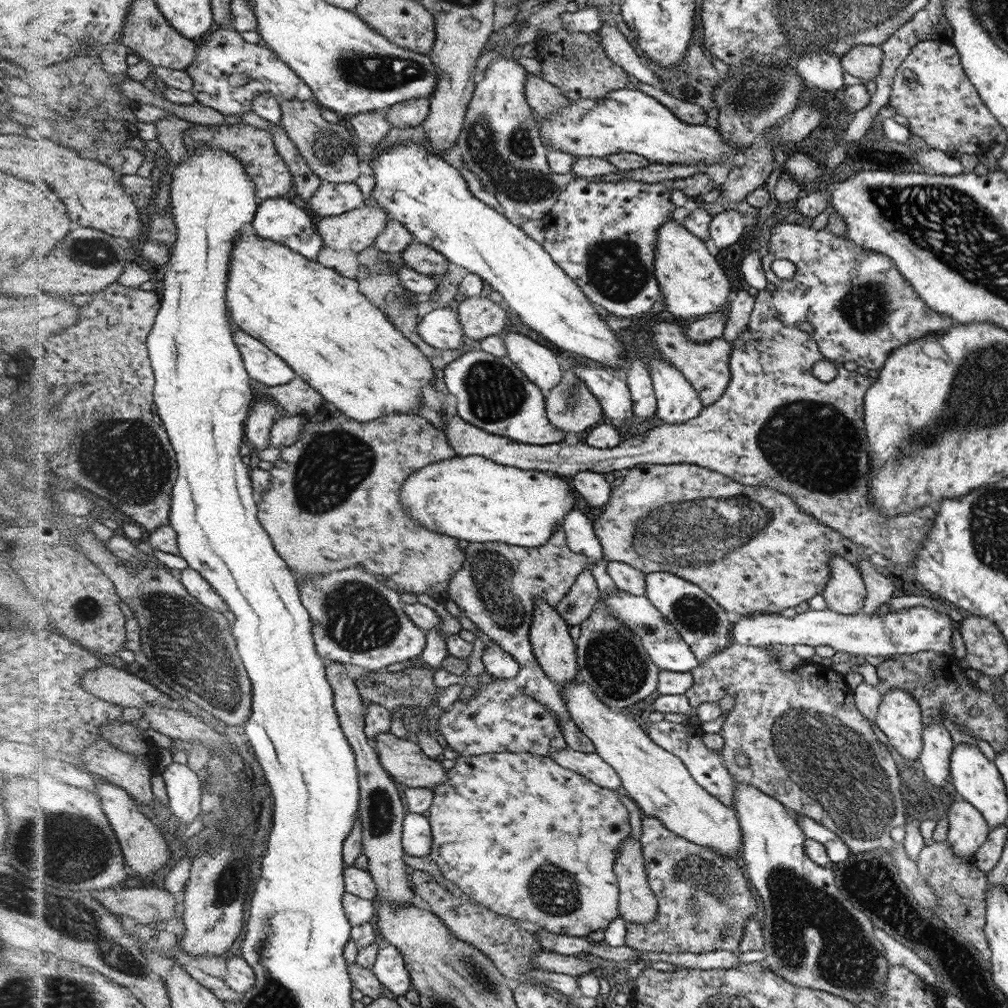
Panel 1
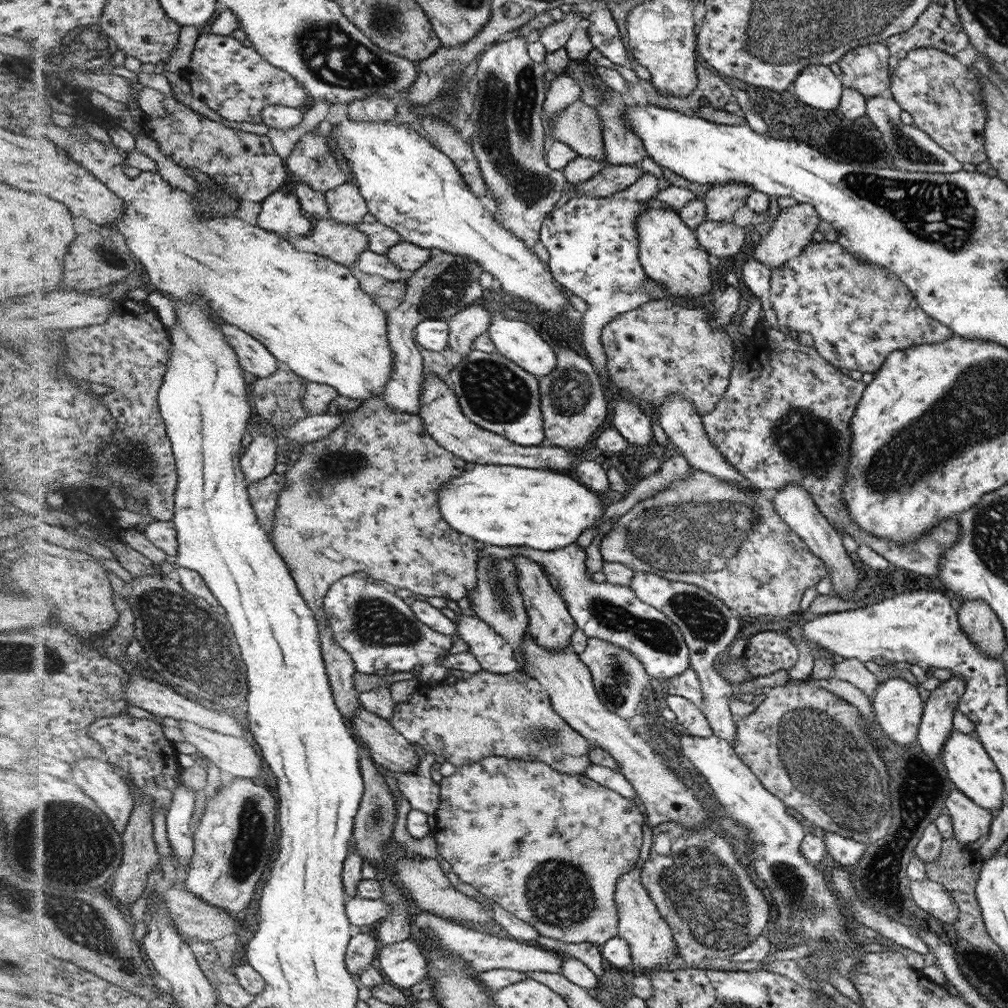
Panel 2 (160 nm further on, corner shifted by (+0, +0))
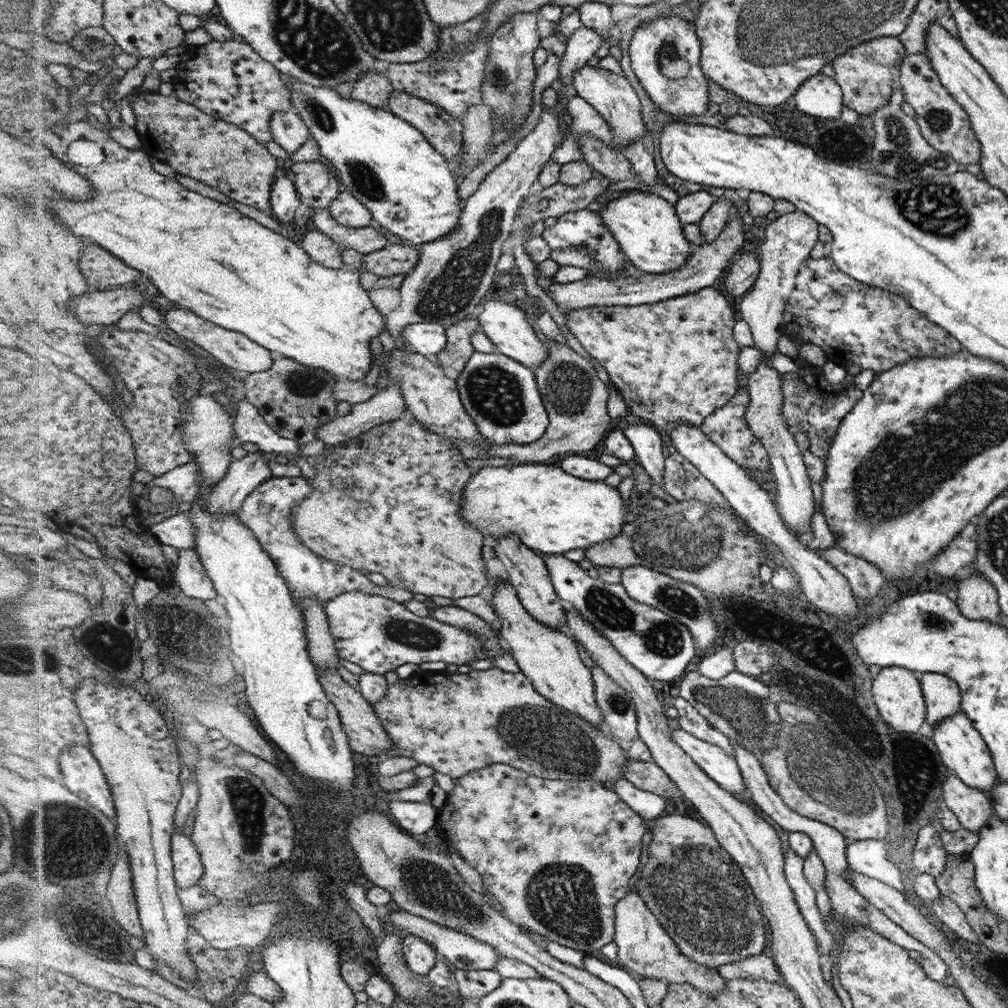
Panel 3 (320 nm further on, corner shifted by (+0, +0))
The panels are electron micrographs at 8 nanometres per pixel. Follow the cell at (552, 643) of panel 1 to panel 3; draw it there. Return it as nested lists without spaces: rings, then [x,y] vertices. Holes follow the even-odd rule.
[[[515,534],[508,535],[508,538],[496,538],[496,546],[494,552],[496,557],[506,569],[508,580],[516,588],[517,594],[520,596],[520,601],[524,607],[535,619],[542,621],[546,626],[552,628],[560,628],[564,624],[564,610],[560,604],[560,596],[556,596],[552,588],[552,578],[546,570],[546,564],[540,556],[536,556],[529,547],[525,546],[521,538],[516,538]]]

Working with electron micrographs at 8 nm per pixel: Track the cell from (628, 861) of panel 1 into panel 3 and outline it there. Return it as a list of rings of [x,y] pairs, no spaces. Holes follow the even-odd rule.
[[[638,892],[631,893],[622,898],[616,907],[616,937],[613,941],[617,945],[618,962],[631,974],[648,979],[658,979],[674,984],[688,982],[698,990],[709,992],[715,996],[725,989],[726,980],[722,979],[720,972],[713,967],[696,963],[674,943],[654,914],[646,907]]]

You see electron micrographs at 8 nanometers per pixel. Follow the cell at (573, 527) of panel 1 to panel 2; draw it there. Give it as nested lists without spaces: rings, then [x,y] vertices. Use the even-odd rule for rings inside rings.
[[[578,542],[554,551],[489,545],[480,550],[479,554],[503,560],[512,560],[514,556],[526,556],[542,565],[550,575],[550,582],[561,590],[562,598],[569,602],[569,609],[572,611],[573,617],[577,619],[577,628],[583,630],[583,633],[589,638],[602,638],[606,642],[624,646],[626,650],[637,655],[652,678],[677,677],[691,668],[688,643],[677,623],[669,615],[659,611],[657,607],[642,602],[632,587],[593,581],[587,573],[588,567],[585,565],[586,549],[582,549]]]

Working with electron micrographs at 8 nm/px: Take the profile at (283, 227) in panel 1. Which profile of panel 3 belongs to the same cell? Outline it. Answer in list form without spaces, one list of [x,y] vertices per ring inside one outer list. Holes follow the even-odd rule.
[[[282,172],[273,184],[272,204],[275,218],[289,226],[300,203],[294,181],[286,175],[286,172]]]

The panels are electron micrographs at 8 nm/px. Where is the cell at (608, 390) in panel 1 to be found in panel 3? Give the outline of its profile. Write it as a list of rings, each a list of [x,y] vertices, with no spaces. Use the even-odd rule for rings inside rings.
[[[638,420],[624,430],[626,439],[630,442],[639,464],[650,475],[652,484],[661,487],[664,483],[664,444],[661,431],[646,422]]]

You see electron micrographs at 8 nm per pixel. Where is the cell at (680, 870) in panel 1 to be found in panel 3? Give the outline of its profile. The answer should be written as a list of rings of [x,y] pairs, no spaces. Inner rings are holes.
[[[664,814],[653,822],[648,862],[636,881],[636,892],[662,928],[672,936],[686,956],[696,963],[718,968],[749,957],[762,955],[766,944],[767,920],[756,906],[753,888],[732,855],[717,841],[713,829],[684,815]]]

